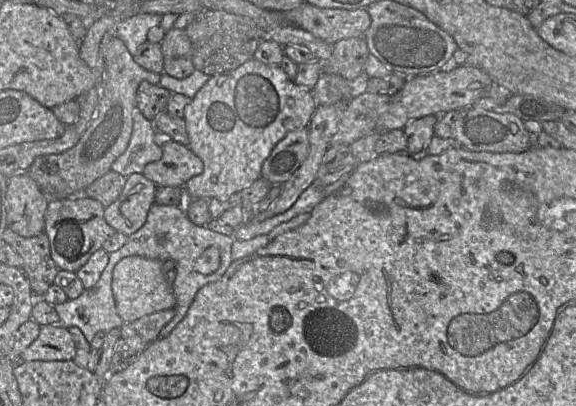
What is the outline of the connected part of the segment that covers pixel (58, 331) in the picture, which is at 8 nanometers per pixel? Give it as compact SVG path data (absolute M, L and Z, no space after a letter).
M61 324L44 325L38 338L23 352L21 361L73 360L77 347L68 328Z

